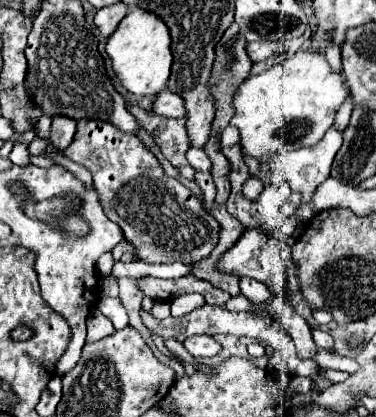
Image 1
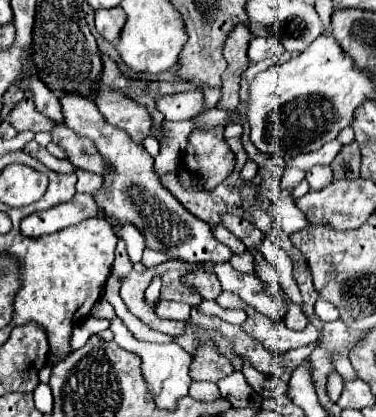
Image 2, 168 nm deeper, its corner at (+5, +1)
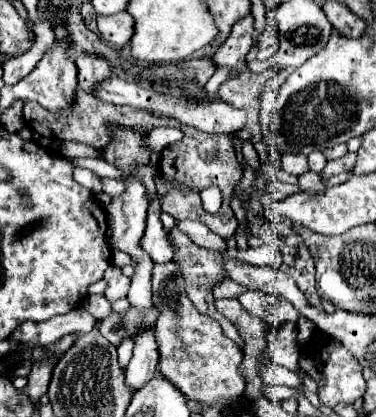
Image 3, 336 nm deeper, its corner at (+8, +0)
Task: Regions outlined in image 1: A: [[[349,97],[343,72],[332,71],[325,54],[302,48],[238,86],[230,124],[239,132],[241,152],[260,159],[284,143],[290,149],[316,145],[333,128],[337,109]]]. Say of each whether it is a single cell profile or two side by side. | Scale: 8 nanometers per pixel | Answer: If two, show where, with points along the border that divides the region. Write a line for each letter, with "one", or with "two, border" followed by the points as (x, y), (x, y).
A: one

